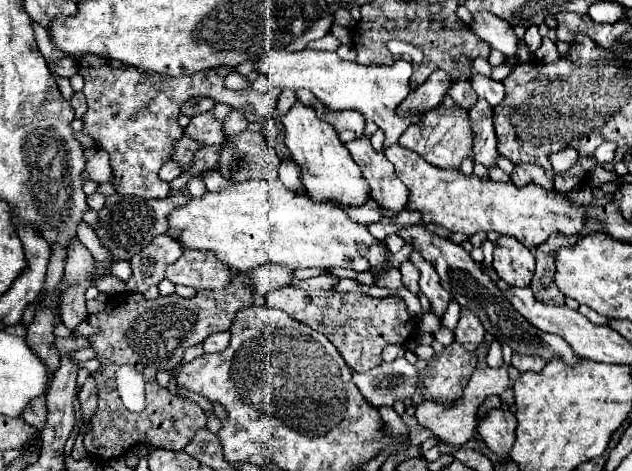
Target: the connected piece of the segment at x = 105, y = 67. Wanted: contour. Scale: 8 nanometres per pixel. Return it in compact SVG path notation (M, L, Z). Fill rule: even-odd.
M92 54L78 58L78 74L84 78L82 92L84 92L86 102L88 102L88 112L82 118L84 120L84 132L90 134L98 142L98 146L104 148L110 154L112 172L114 172L112 184L116 186L116 190L120 194L140 196L140 198L166 198L168 196L170 186L158 178L158 170L168 162L172 148L174 148L174 142L184 134L184 130L178 126L178 114L180 114L180 106L186 100L190 100L194 96L210 96L216 102L230 104L230 106L234 106L242 112L244 112L246 106L250 106L258 118L270 118L270 116L276 114L276 110L272 112L272 88L268 88L268 80L264 80L264 76L260 76L248 88L248 92L244 90L240 94L240 92L224 88L224 76L230 74L232 70L232 67L218 66L218 68L206 70L206 72L170 78L170 76L148 76L144 72L138 72L132 66L120 64L116 60L92 56Z

